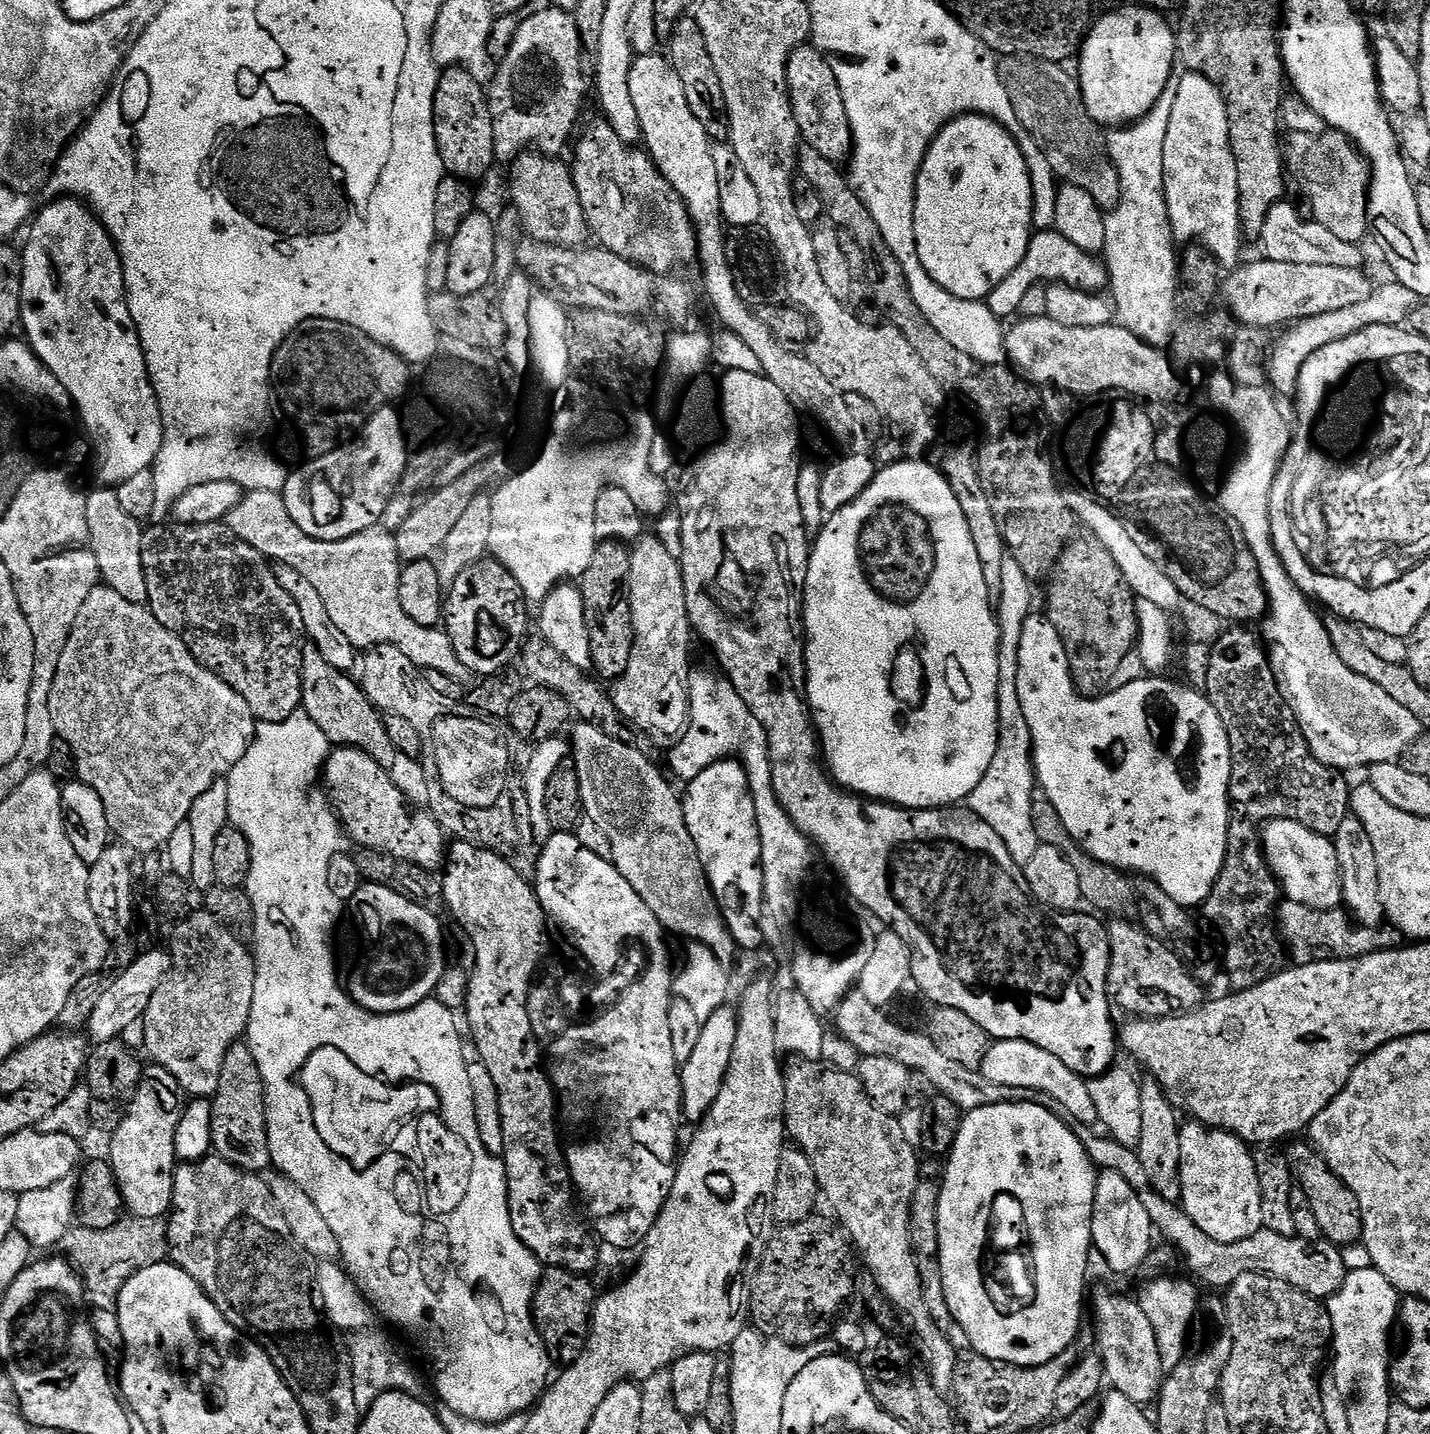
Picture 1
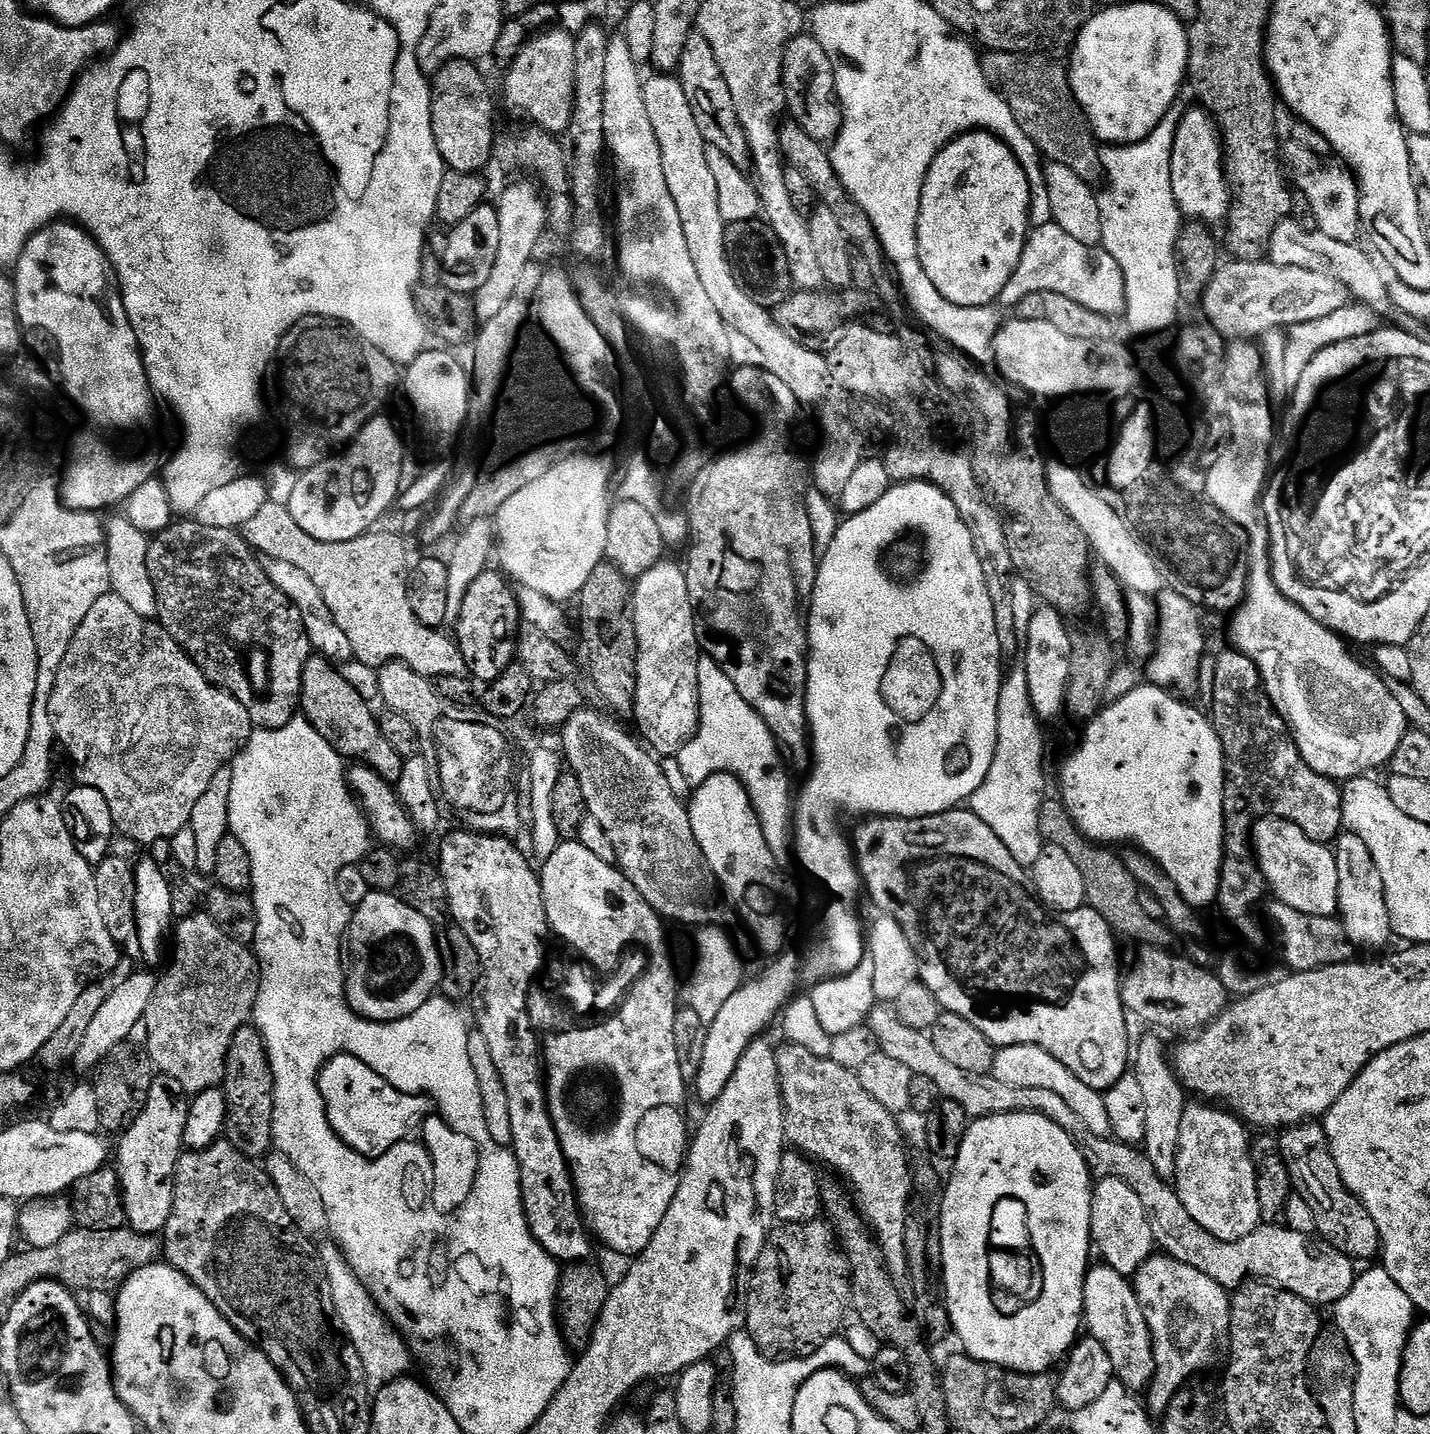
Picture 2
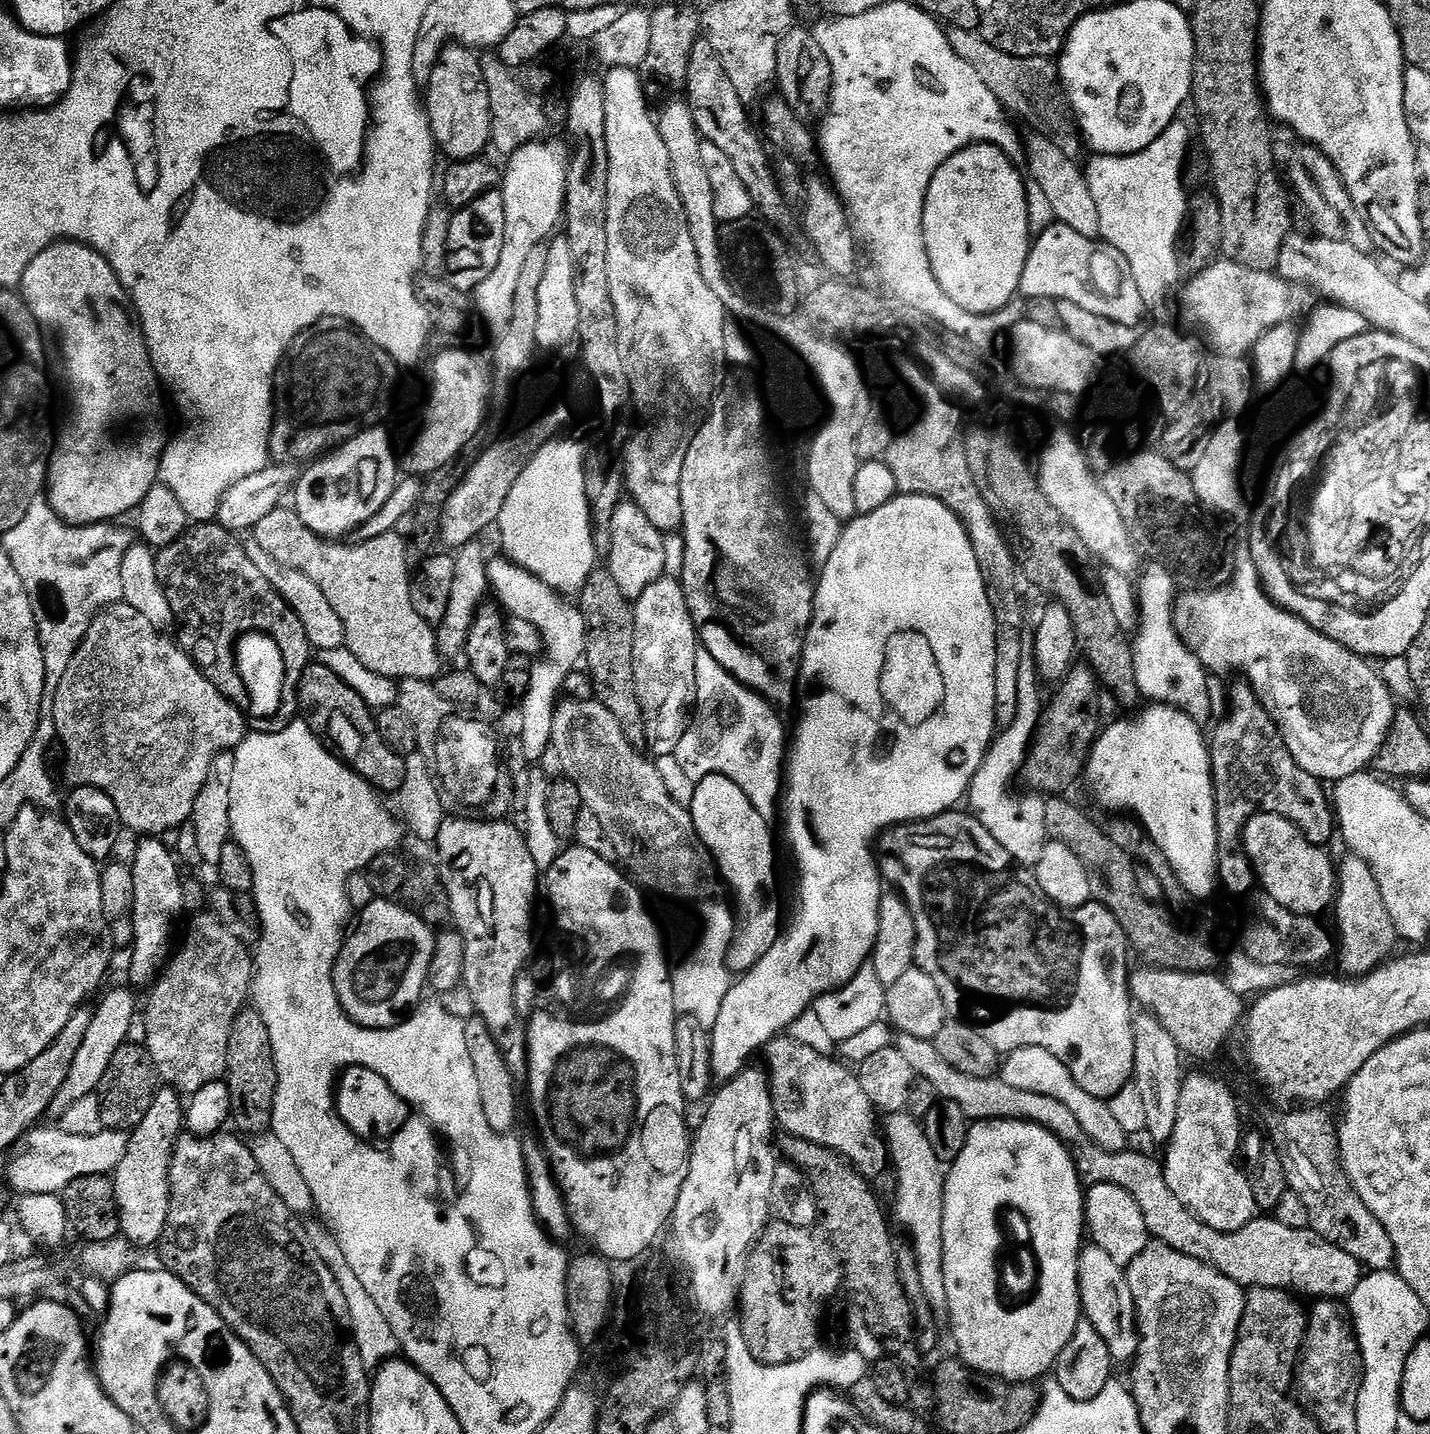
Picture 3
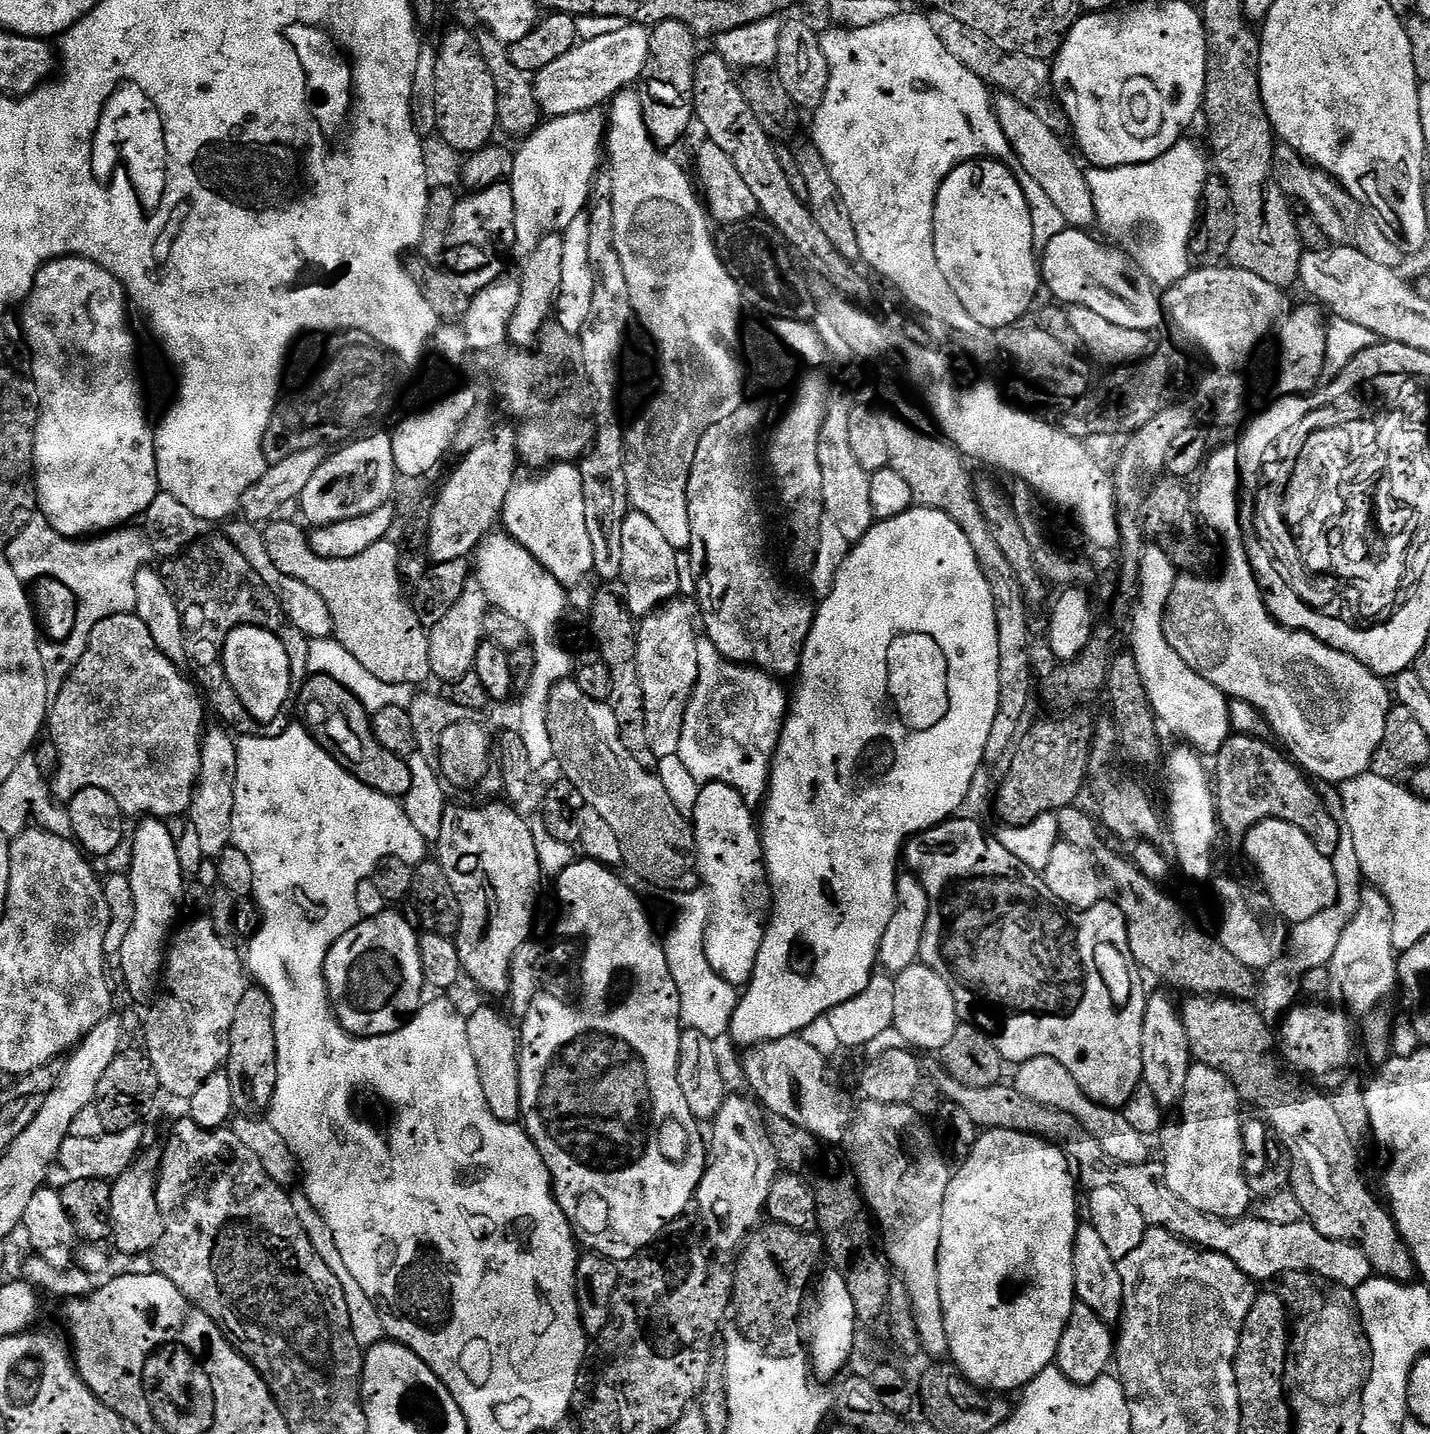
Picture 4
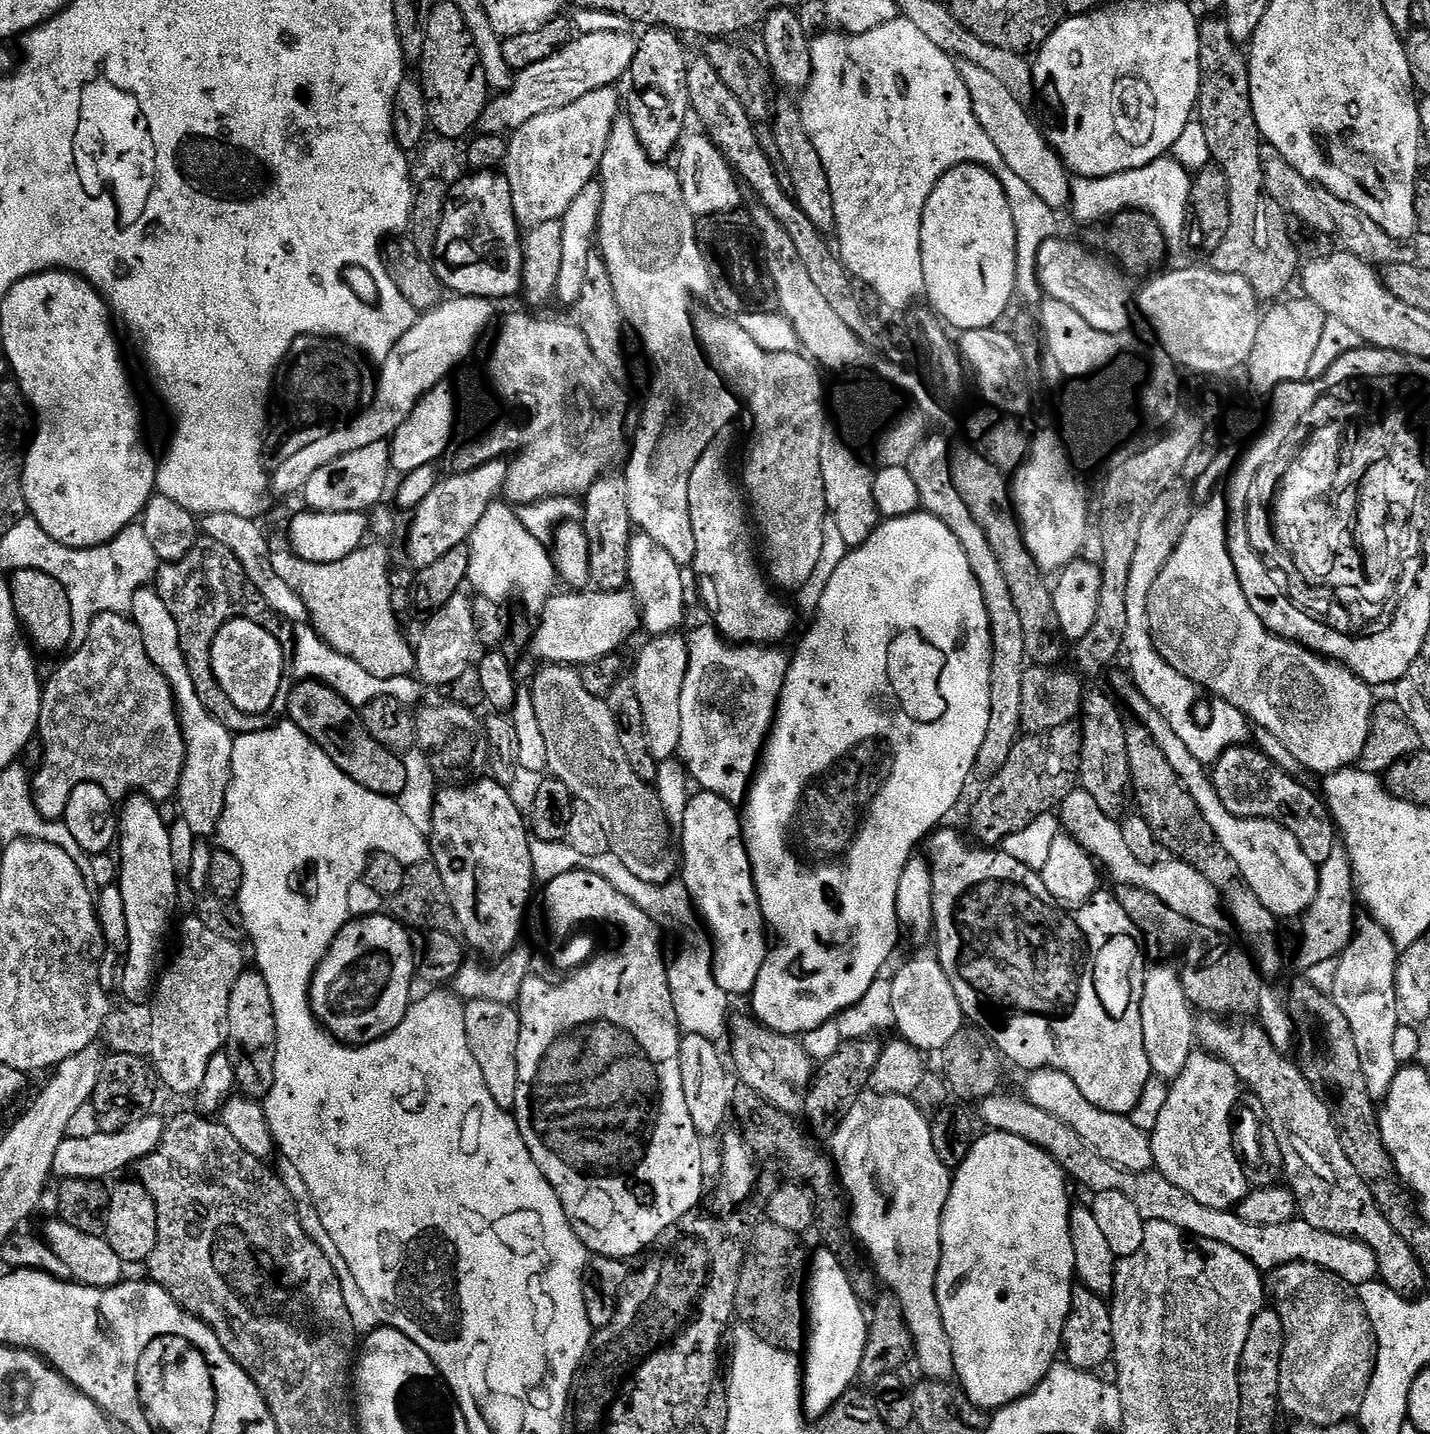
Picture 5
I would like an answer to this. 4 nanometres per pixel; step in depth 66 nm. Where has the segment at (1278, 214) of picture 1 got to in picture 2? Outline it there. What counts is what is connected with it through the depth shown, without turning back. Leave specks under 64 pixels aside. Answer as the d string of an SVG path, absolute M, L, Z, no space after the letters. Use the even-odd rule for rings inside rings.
M1292 218L1283 220L1274 230L1266 253L1267 259L1271 263L1278 266L1302 266L1306 270L1329 272L1347 286L1349 293L1361 305L1373 310L1380 310L1383 304L1389 303L1386 280L1380 277L1375 262L1360 249L1359 243L1338 242L1335 238L1328 238L1326 234L1313 230L1311 227L1309 227L1310 229L1299 228L1294 220Z

